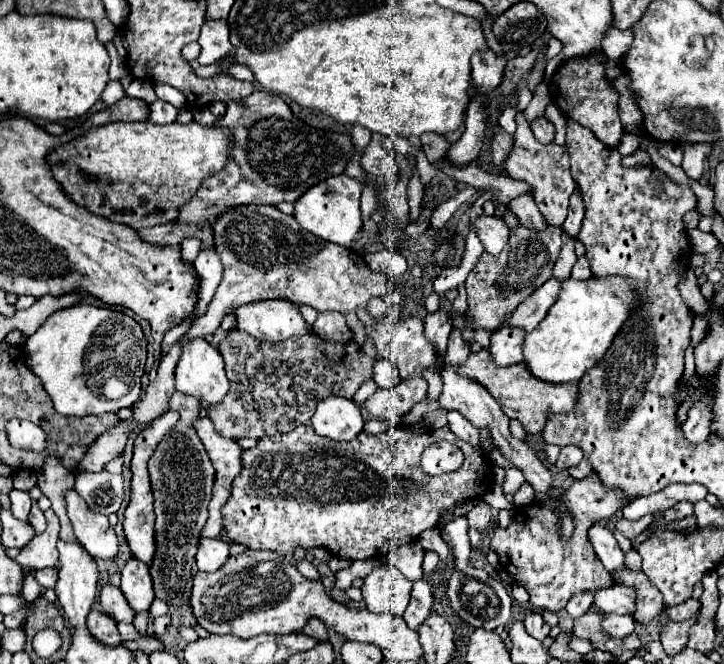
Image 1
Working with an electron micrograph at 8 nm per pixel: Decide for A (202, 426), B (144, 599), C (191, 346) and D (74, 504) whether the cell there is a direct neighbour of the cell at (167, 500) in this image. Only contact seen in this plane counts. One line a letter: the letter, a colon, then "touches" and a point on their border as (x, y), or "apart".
A: touches (214, 473)
B: touches (152, 581)
C: touches (189, 395)
D: apart

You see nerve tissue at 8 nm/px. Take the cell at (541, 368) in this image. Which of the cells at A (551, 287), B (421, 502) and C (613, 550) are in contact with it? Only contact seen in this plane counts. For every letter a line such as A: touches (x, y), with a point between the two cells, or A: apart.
A: touches (548, 310)
B: apart
C: apart

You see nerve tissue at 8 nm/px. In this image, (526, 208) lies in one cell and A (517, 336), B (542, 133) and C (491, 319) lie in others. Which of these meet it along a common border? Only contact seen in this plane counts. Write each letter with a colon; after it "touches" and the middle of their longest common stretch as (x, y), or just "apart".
A: apart
B: apart
C: touches (532, 228)

